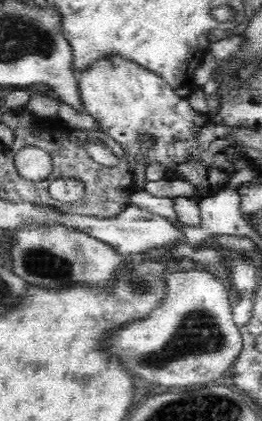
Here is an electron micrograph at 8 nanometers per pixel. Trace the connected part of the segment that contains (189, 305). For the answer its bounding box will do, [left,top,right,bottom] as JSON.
[106,270,244,385]

